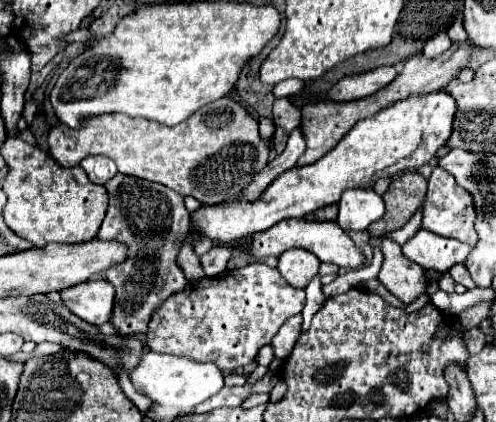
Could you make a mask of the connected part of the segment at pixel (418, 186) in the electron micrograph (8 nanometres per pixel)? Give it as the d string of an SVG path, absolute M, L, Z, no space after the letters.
M404 172L402 176L394 176L390 188L382 196L386 204L386 214L370 224L370 236L380 238L388 232L402 228L422 206L426 188L428 182L420 172Z

